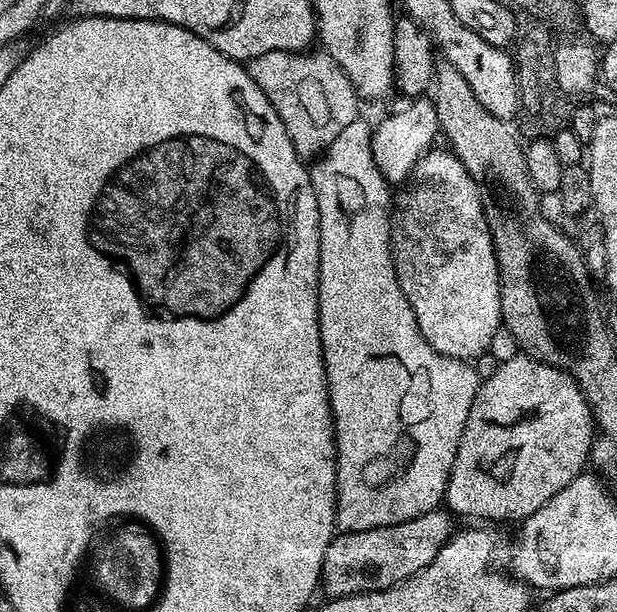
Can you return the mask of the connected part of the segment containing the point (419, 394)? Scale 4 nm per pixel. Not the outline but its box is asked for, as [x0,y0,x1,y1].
[309,119,481,533]

